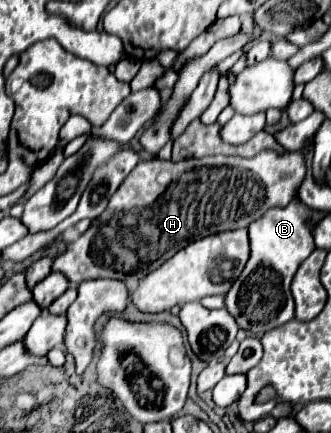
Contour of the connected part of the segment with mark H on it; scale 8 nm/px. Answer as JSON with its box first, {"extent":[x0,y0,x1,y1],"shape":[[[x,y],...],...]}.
{"extent":[52,150,304,288],"shape":[[[266,150],[254,158],[210,156],[198,160],[190,158],[178,164],[156,158],[142,160],[120,184],[120,188],[110,198],[106,210],[90,224],[90,228],[76,242],[68,242],[66,252],[54,260],[52,270],[62,272],[74,286],[94,278],[116,278],[124,280],[128,288],[134,288],[140,278],[160,268],[170,256],[174,256],[180,248],[194,242],[196,238],[202,238],[206,234],[218,234],[224,230],[246,228],[250,222],[258,220],[268,208],[286,206],[296,194],[304,176],[304,156],[298,152],[276,154],[272,150]]]}

